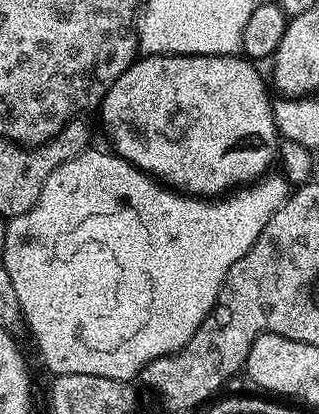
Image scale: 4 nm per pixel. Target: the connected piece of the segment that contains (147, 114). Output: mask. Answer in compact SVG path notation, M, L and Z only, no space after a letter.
M242 55L139 56L112 83L100 106L102 125L114 144L113 152L167 186L192 195L216 195L220 189L257 180L273 161L275 164L280 134L274 128L272 97L266 94L266 85L253 67Z

